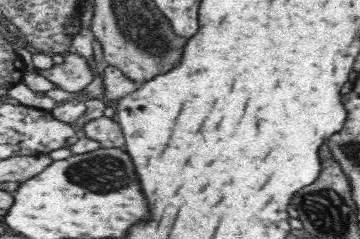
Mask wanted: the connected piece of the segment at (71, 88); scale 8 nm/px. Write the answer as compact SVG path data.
M78 52L64 56L62 64L56 64L50 70L36 70L44 78L48 78L56 88L64 92L84 92L84 88L94 80L92 68L86 58L82 58Z

